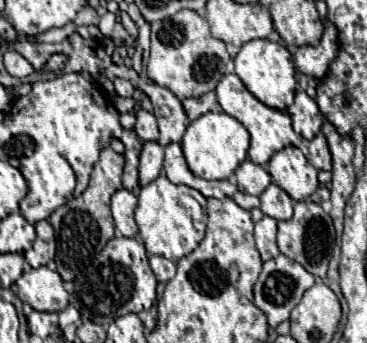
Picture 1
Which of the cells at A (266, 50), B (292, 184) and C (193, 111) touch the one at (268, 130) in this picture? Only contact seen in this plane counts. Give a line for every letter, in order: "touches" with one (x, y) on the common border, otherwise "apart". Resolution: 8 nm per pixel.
A: touches (254, 94)
B: touches (282, 148)
C: touches (217, 100)

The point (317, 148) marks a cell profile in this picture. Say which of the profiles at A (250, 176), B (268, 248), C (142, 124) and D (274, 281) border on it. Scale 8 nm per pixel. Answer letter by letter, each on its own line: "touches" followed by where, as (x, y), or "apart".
A: apart
B: apart
C: apart
D: apart

